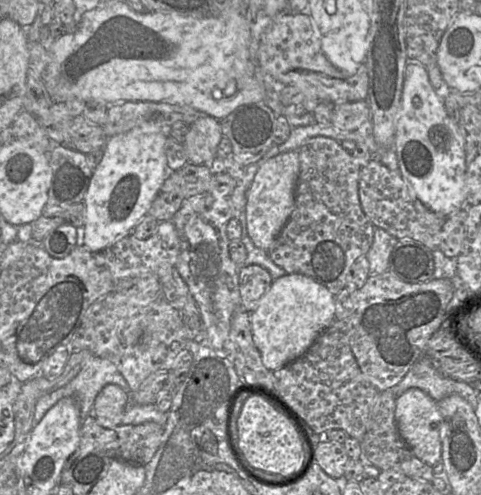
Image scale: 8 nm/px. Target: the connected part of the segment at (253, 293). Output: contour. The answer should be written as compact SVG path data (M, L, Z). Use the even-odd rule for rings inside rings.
M259 265L241 266L239 268L241 307L250 314L272 282L273 280L265 268Z

